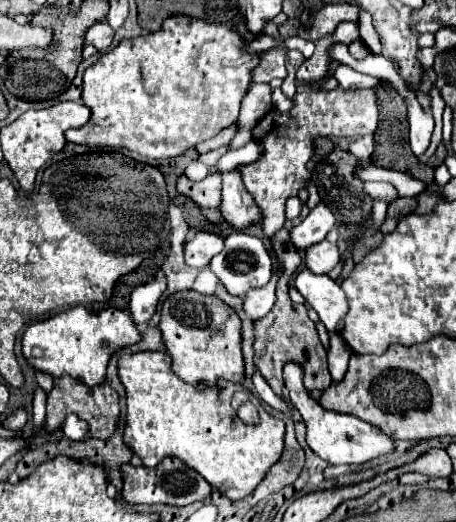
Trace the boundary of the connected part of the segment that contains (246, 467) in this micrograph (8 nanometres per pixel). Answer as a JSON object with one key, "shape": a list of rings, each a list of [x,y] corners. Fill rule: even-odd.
{"shape":[[[137,352],[121,356],[119,378],[127,390],[125,444],[147,468],[155,468],[165,456],[179,458],[227,498],[241,500],[259,486],[267,470],[283,454],[283,420],[259,408],[261,422],[257,426],[243,424],[231,408],[235,386],[215,390],[189,386],[173,374],[167,352]]]}

